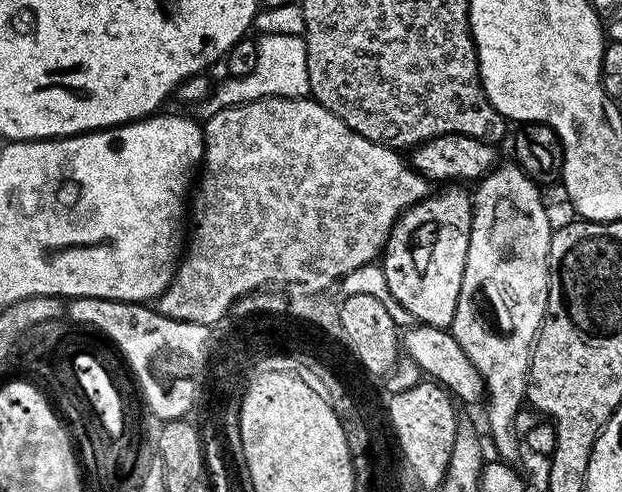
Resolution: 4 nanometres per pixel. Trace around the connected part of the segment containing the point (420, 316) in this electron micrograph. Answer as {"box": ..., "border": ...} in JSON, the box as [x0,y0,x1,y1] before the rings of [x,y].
{"box":[380,184,474,328],"border":[[[450,184],[437,194],[431,193],[429,196],[422,199],[421,202],[414,206],[409,206],[403,214],[398,218],[398,223],[390,229],[390,235],[386,241],[386,249],[381,255],[380,263],[382,262],[382,274],[386,277],[386,290],[407,310],[408,313],[414,317],[415,323],[423,326],[440,326],[448,328],[452,324],[452,320],[456,316],[456,304],[460,296],[460,284],[464,280],[464,260],[468,260],[468,240],[470,239],[470,229],[472,228],[472,220],[474,219],[474,207],[472,205],[472,198],[469,193],[465,194],[463,187],[458,184]]]}

